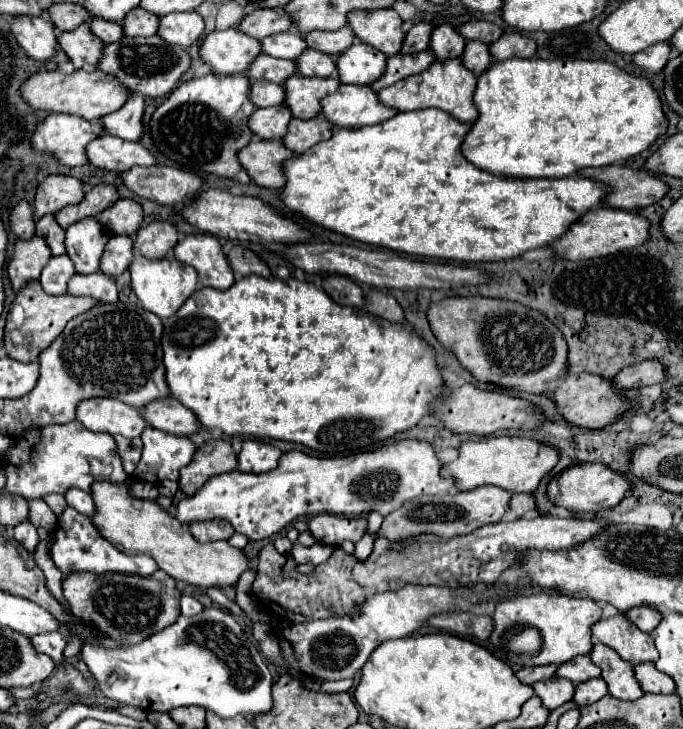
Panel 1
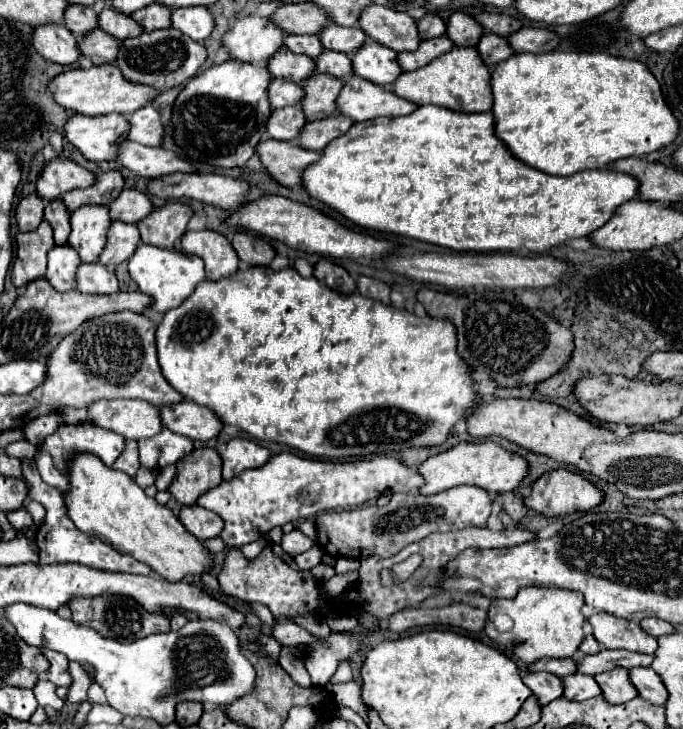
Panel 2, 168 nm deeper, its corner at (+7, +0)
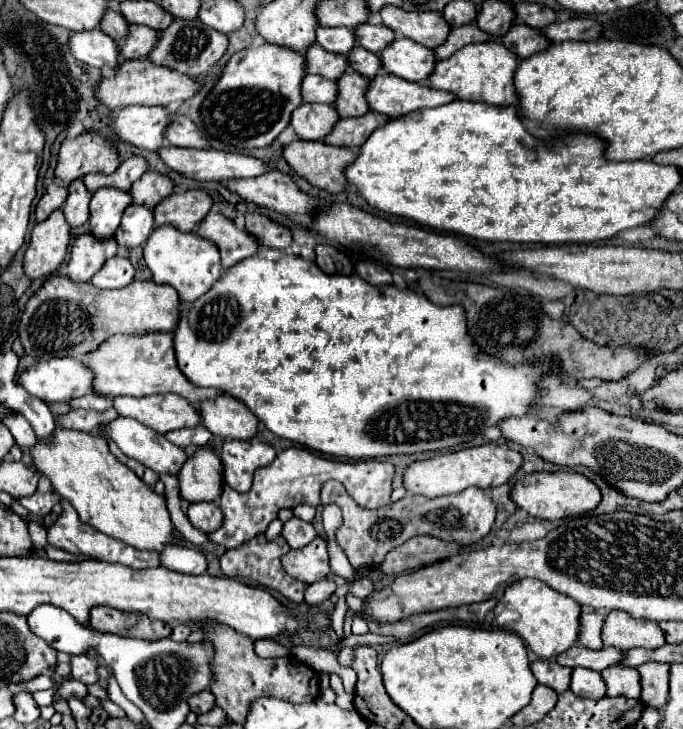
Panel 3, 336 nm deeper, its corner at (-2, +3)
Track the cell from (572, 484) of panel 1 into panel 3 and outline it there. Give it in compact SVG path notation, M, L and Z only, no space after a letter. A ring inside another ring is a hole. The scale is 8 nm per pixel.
M533 472L519 478L511 488L511 500L533 518L561 520L573 514L591 512L601 502L599 488L583 474L573 472Z

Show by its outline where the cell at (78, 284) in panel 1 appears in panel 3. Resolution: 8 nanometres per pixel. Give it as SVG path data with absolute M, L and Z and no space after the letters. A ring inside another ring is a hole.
M115 256L105 262L105 266L91 278L91 284L97 288L123 288L135 276L135 268L127 256Z

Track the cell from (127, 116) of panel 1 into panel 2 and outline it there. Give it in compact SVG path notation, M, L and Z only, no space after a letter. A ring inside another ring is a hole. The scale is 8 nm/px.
M146 105L126 115L126 121L130 123L130 131L128 131L130 141L136 141L140 145L150 145L150 147L160 145L164 127L160 123L160 113L152 105Z

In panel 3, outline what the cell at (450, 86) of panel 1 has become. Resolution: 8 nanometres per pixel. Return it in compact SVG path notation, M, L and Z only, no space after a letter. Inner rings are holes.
M501 40L467 44L463 50L455 52L447 60L439 60L435 72L429 76L429 82L433 88L453 92L461 100L483 100L493 106L509 106L519 102L519 96L515 96L515 86L511 84L517 66L519 58L513 52L509 52L509 48L505 48Z

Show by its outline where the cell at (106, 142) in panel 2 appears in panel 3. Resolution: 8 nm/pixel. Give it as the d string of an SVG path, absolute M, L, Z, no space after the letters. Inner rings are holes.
M127 106L113 110L113 132L117 138L145 150L159 150L165 146L163 132L171 124L173 112L165 106Z

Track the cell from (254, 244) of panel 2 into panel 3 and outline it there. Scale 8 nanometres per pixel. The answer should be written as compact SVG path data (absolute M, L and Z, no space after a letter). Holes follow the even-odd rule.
M245 214L245 228L259 240L261 246L267 248L287 248L291 244L291 230L273 222L271 218L267 218L265 214Z

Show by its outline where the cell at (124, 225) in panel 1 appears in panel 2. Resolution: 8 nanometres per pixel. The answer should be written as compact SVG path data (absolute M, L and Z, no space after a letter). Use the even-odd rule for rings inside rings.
M124 189L114 203L110 203L110 219L122 223L138 223L152 213L152 203L146 193L136 189Z

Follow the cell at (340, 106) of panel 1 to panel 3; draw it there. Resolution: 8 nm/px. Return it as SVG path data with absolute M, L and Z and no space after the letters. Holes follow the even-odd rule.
M377 74L371 80L371 88L367 90L369 106L375 112L387 114L389 118L399 118L423 108L443 106L453 100L455 94L423 86L419 82L399 80L399 76L391 74Z

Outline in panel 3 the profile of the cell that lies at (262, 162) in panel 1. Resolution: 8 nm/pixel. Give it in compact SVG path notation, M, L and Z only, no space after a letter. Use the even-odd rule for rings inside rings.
M311 140L291 142L285 146L283 156L299 176L327 192L343 192L347 188L345 168L357 158L351 148Z

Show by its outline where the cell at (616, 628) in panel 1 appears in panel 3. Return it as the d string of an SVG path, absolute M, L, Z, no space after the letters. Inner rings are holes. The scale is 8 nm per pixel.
M613 610L607 614L601 640L605 646L615 646L621 650L631 650L639 646L661 648L665 644L665 636L657 622L639 620L621 610Z

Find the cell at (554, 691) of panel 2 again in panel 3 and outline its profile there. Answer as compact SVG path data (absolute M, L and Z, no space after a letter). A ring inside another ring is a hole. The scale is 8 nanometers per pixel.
M535 660L531 662L531 672L539 684L553 688L557 694L569 690L571 668L559 666L555 660Z

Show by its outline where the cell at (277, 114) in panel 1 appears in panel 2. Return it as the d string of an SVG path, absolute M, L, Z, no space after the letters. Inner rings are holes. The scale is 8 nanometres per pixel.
M296 105L274 109L266 121L266 133L278 141L292 141L298 137L304 123L304 113Z

